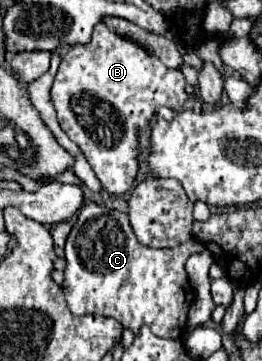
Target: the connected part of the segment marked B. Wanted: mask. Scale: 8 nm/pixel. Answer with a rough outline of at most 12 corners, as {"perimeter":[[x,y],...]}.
{"perimeter":[[98,22],[50,90],[112,196],[138,128],[188,100],[180,70]]}

